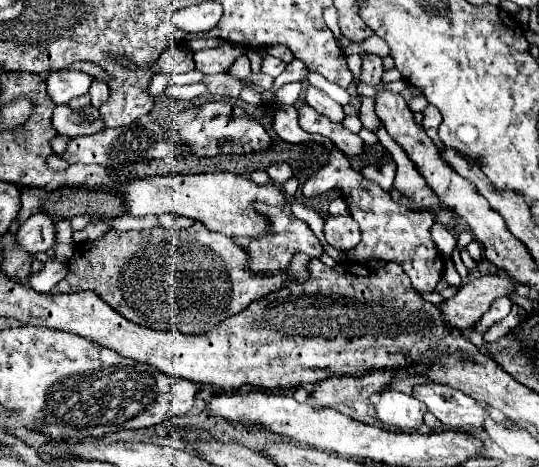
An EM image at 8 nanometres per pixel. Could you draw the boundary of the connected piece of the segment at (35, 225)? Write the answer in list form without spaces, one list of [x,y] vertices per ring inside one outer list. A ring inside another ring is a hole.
[[[36,212],[18,228],[16,236],[22,250],[30,254],[46,252],[56,244],[56,222],[52,220],[52,216],[44,212]],[[44,226],[46,226],[46,234],[44,234]]]

